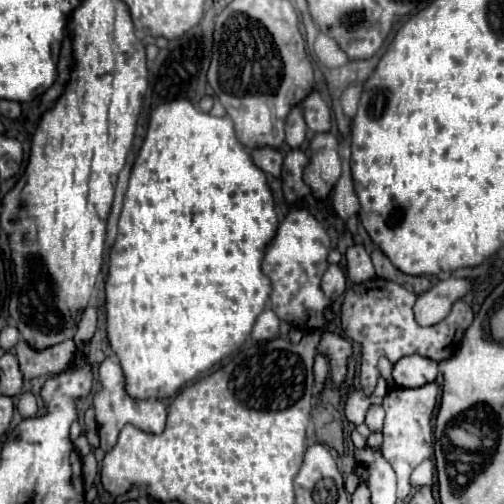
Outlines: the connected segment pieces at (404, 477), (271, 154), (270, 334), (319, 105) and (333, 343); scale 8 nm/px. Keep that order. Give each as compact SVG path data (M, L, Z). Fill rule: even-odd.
M426 383L416 389L404 389L404 387L392 387L388 395L384 397L384 409L386 409L386 421L384 421L384 443L382 443L382 455L388 459L388 463L394 467L398 475L398 499L406 501L412 487L410 487L410 471L420 465L424 459L432 457L432 427L430 417L436 405L438 385Z
M262 149L262 151L254 151L254 163L258 169L262 169L264 173L272 175L272 177L280 177L282 173L282 155L274 149Z
M266 309L254 323L252 327L252 339L254 341L266 341L266 339L274 339L278 335L278 325L280 319L276 317L276 313L272 309Z
M312 91L302 103L300 103L302 111L304 111L304 119L310 131L320 133L320 131L330 131L330 109L328 105L322 101L318 91Z
M324 331L318 353L330 357L330 361L332 361L332 379L334 379L334 383L340 385L344 381L344 377L346 377L346 361L348 361L348 357L352 353L350 341L342 339L342 337L334 335L334 333Z

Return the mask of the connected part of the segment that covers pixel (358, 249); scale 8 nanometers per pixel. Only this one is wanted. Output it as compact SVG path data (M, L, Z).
M354 245L346 251L346 275L350 283L364 283L376 277L370 255L362 245Z

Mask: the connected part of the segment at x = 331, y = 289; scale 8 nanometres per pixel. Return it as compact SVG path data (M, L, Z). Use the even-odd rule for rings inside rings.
M330 265L322 277L320 287L328 299L332 299L332 301L338 299L346 289L346 277L344 277L342 269L338 265Z

